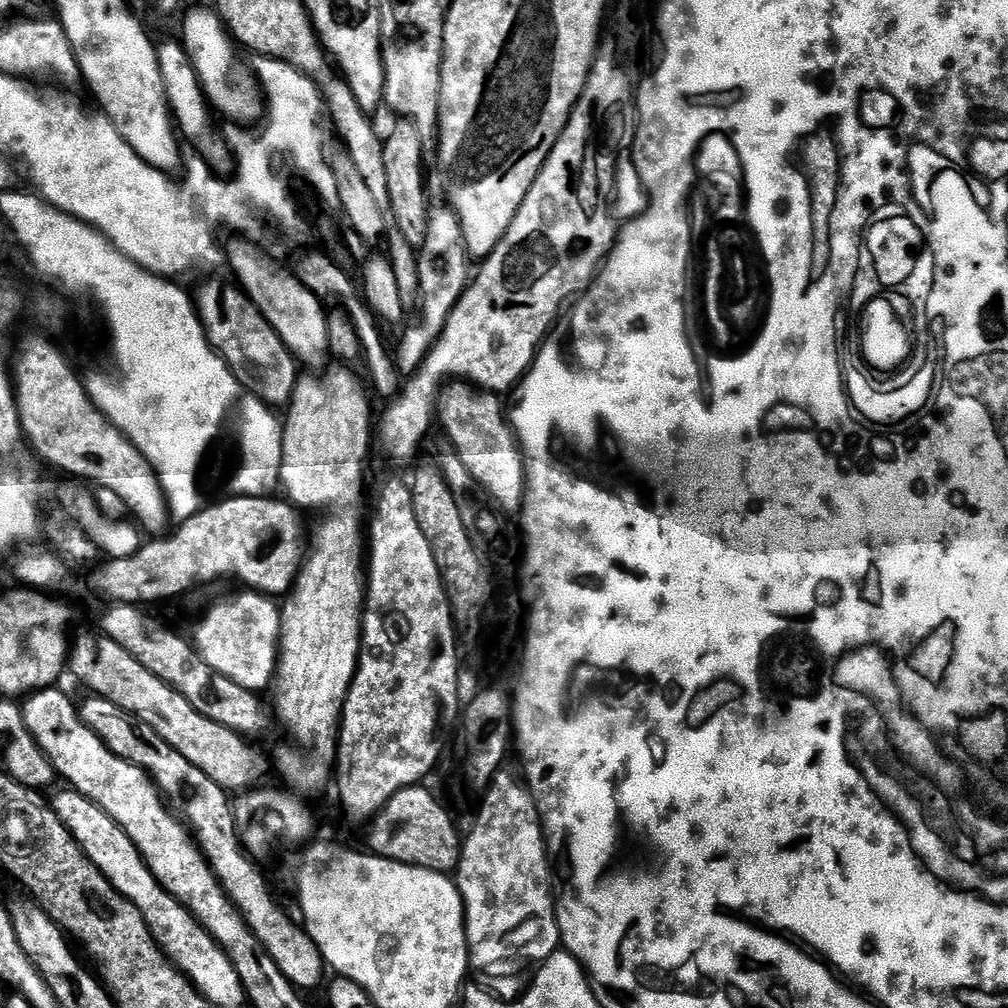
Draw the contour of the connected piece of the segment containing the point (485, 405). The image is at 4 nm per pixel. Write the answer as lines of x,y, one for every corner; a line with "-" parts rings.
452,380
442,387
437,404
439,425
442,424
450,438
453,451
457,453
464,466
472,476
483,485
491,499
508,512
516,513
523,507
524,490
526,487
526,461
523,449
515,429
502,412
501,400
495,393
478,391
471,383
464,380

